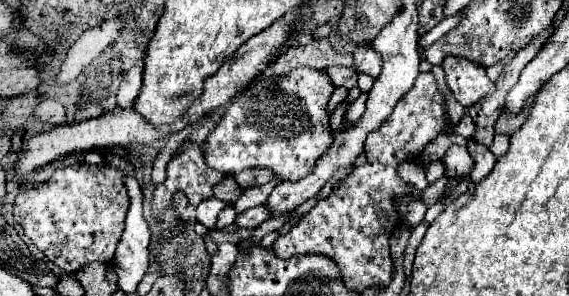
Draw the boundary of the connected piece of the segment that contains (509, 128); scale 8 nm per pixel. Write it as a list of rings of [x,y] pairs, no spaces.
[[[529,96],[527,100],[525,100],[525,106],[523,106],[523,110],[519,112],[519,114],[509,114],[509,112],[501,112],[501,116],[497,118],[497,124],[495,124],[495,132],[497,134],[513,134],[515,132],[515,128],[519,128],[525,120],[527,120],[527,116],[529,116],[529,110],[531,110],[531,106],[533,106],[533,96]]]

